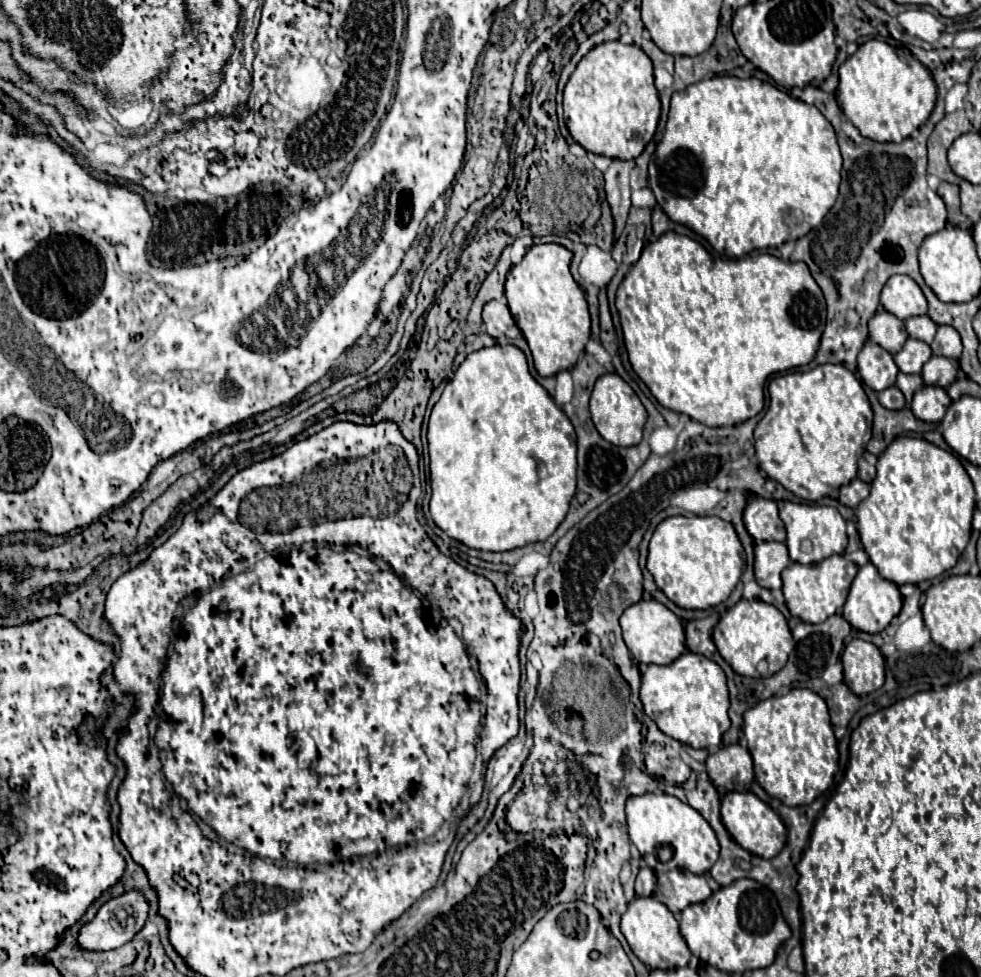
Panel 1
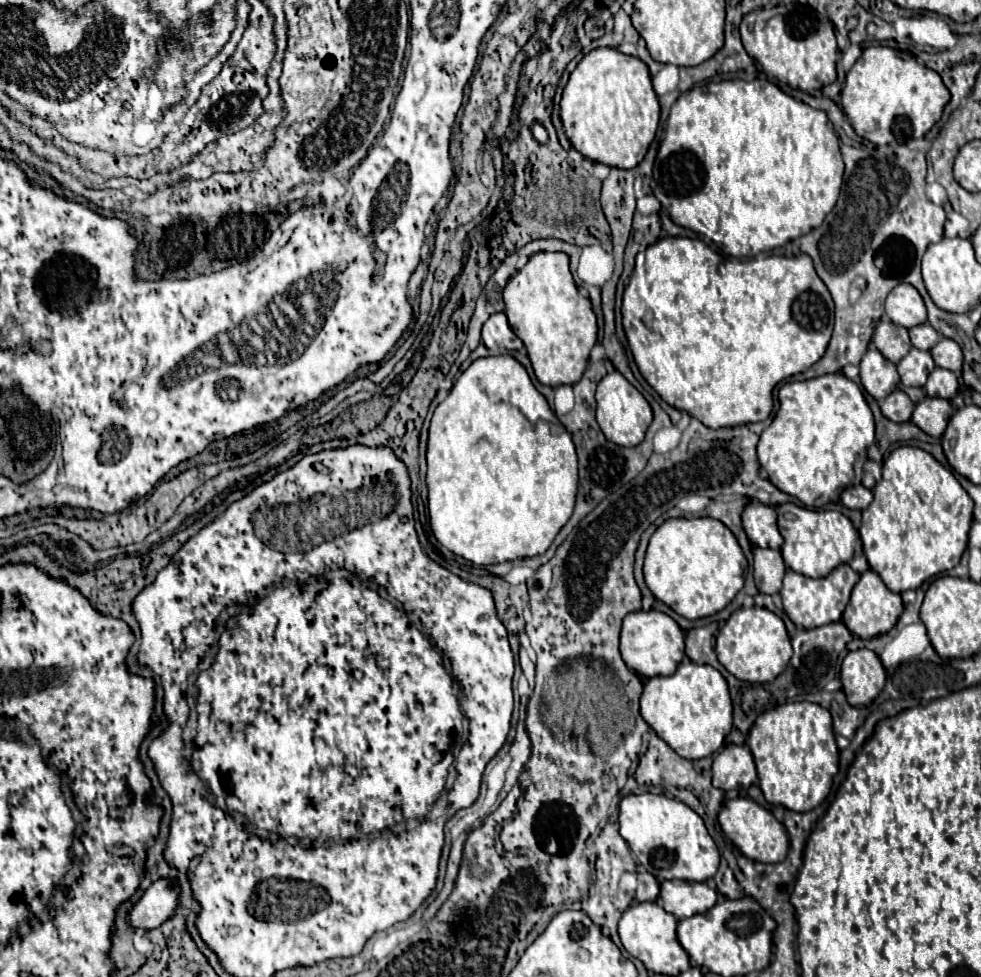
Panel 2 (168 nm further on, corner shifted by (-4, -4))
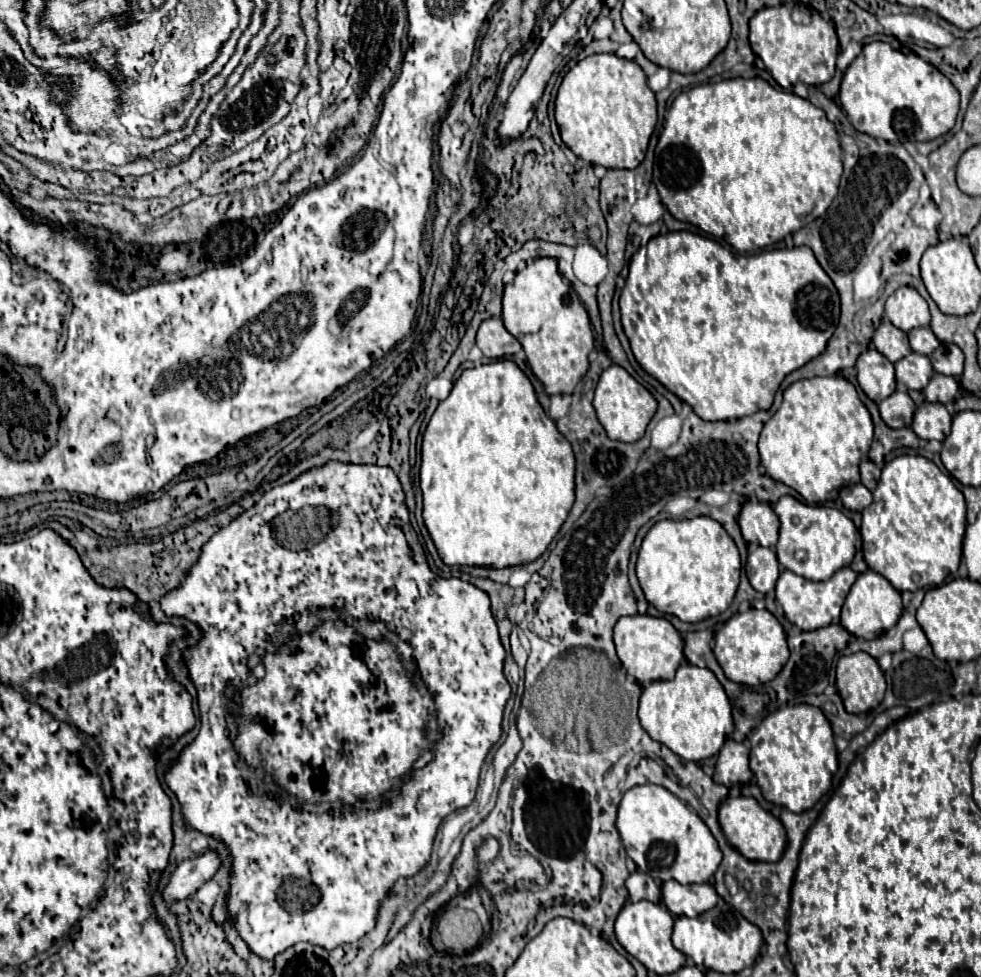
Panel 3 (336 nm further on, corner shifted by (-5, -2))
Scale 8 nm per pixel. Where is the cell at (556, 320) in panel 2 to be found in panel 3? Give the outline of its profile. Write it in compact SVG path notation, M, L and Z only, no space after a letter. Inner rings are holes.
M551 257L533 259L523 271L515 275L511 283L505 285L503 293L503 323L505 329L523 345L527 353L527 363L533 375L543 383L547 395L573 393L575 385L589 369L589 353L593 351L593 329L585 307L581 305L573 287L557 271L557 261Z

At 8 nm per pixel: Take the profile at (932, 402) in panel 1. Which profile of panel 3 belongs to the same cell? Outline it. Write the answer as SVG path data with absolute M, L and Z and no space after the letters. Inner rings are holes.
M925 403L915 411L911 427L921 439L943 441L951 431L951 415L941 403Z

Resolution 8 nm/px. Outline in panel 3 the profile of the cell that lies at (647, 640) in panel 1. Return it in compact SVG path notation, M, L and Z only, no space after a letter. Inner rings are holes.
M649 615L621 617L615 625L615 647L627 675L631 675L639 685L673 679L679 663L683 661L683 639L679 631L667 619L657 619Z

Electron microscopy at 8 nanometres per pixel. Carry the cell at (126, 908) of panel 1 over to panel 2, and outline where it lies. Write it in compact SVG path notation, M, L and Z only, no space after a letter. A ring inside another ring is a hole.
M160 879L152 883L144 895L130 907L126 921L134 931L158 929L178 905L178 889L172 881Z

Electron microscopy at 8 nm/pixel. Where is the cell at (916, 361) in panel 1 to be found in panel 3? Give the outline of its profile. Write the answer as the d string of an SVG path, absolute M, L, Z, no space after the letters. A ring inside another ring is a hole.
M909 353L895 363L895 379L903 383L907 389L921 391L933 375L933 367L929 357L919 353Z

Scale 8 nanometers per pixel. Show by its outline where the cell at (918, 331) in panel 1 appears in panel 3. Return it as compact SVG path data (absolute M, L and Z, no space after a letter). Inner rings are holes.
M917 327L907 333L911 349L919 355L931 355L939 347L939 339L933 335L929 327Z

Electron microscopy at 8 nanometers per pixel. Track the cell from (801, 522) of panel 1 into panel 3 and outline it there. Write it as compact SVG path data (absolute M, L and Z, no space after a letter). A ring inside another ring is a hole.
M789 495L781 497L773 505L773 511L781 519L777 559L785 569L809 581L827 581L835 571L851 565L855 555L857 529L853 521L847 519L841 511L831 507L811 507Z

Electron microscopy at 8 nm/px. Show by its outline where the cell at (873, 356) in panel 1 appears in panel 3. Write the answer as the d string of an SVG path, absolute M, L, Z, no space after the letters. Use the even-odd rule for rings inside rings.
M869 347L861 357L857 359L857 381L863 393L875 401L881 403L895 391L895 371L893 363L881 355L875 347Z

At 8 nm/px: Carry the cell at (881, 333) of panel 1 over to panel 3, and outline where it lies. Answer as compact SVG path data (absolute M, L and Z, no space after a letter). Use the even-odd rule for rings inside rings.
M887 317L881 321L881 325L877 327L877 331L873 333L873 345L875 345L875 349L881 351L891 363L899 361L901 357L905 357L905 355L911 351L907 333L903 333L901 329L897 329Z

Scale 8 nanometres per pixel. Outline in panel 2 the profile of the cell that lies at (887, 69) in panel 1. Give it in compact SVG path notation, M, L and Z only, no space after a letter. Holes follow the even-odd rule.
M882 45L864 49L862 57L848 71L842 89L842 109L848 122L860 137L876 145L924 137L940 119L948 99L950 93L936 71L920 65L908 51L894 51Z

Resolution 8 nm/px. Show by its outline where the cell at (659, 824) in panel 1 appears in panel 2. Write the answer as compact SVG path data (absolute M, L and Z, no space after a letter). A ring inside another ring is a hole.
M628 795L620 803L620 835L626 839L638 861L660 883L666 879L706 881L714 877L720 853L708 835L704 821L682 801L666 795Z

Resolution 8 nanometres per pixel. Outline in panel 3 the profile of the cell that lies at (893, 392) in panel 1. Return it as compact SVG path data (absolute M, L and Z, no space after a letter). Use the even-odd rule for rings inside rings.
M895 391L885 401L879 403L879 413L887 427L893 427L893 429L909 427L913 423L915 403L907 391Z

